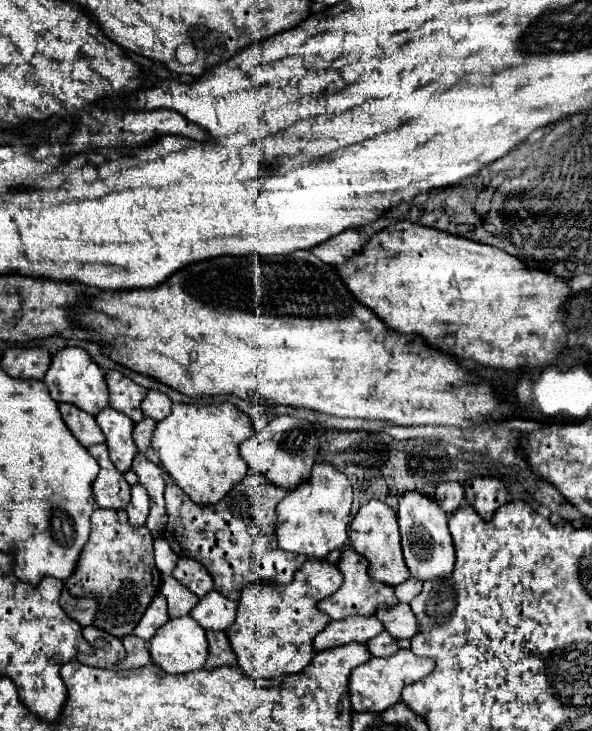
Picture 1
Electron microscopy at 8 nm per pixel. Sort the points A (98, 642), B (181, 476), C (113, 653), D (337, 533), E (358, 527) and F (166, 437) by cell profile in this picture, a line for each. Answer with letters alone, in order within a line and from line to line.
A C
B F
D
E

